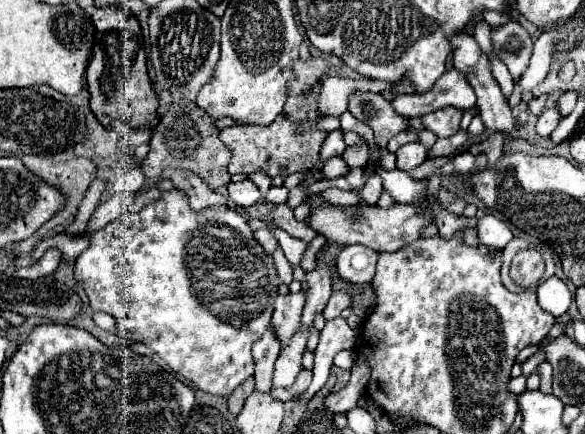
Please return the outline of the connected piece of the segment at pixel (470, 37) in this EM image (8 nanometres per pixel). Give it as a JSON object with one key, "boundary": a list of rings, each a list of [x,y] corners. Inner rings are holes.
{"boundary":[[[472,32],[456,34],[456,36],[452,38],[452,48],[454,48],[454,52],[452,52],[452,54],[454,54],[454,68],[460,70],[460,72],[468,78],[468,82],[470,82],[470,86],[474,88],[476,98],[478,98],[476,104],[478,104],[478,108],[480,108],[480,118],[482,118],[484,128],[486,128],[486,134],[480,136],[480,138],[486,138],[488,134],[492,134],[492,132],[496,132],[496,130],[500,130],[500,132],[504,132],[504,134],[510,134],[512,130],[518,130],[516,120],[514,120],[512,112],[510,112],[510,106],[508,106],[506,98],[502,96],[502,90],[500,90],[496,78],[492,76],[490,60],[488,60],[488,56],[480,50],[480,46],[478,46],[474,34],[472,34]]]}

